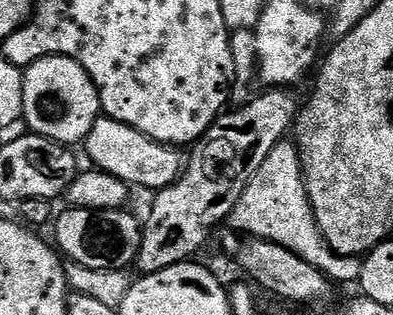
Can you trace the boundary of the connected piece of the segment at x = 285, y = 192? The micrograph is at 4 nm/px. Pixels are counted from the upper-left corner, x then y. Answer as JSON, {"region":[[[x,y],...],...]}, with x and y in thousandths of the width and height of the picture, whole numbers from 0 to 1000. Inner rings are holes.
{"region":[[[733,448],[702,454],[679,505],[651,537],[608,641],[588,670],[580,705],[598,717],[588,721],[608,746],[669,756],[733,787],[733,800],[763,813],[763,825],[784,825],[784,838],[827,870],[842,898],[908,898],[921,860],[921,819],[878,819],[824,762],[779,606],[758,467],[746,448]]]}

